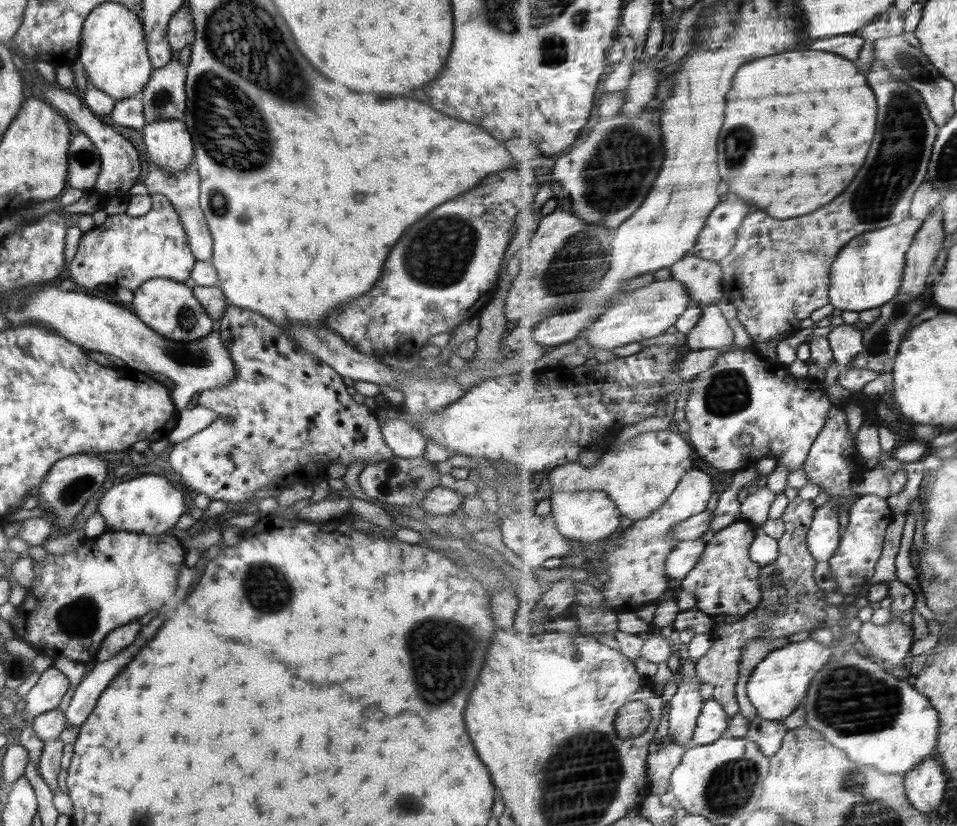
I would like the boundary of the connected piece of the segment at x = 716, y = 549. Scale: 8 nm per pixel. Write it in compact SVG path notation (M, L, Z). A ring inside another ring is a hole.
M741 519L728 526L726 529L715 534L714 538L708 542L708 548L698 568L694 569L682 582L682 588L688 592L695 592L698 597L697 607L714 617L718 614L740 614L749 618L758 607L761 606L762 588L760 588L760 574L762 574L762 565L756 564L752 560L751 549L757 538L757 528L751 522Z

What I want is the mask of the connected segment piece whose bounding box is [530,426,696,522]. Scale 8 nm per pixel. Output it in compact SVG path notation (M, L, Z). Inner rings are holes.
M674 426L660 431L649 431L640 436L625 442L622 445L613 445L610 450L600 458L596 465L586 467L582 464L572 462L549 471L541 485L541 498L537 502L530 502L532 505L544 504L558 492L582 492L582 491L604 491L618 505L622 515L634 522L650 519L650 516L658 512L669 498L677 492L682 480L688 472L694 470L694 449L687 434L680 433Z

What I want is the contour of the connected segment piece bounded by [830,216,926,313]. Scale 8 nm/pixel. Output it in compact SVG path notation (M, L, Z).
M908 218L880 230L865 232L848 243L833 264L831 304L842 310L862 312L888 304L901 293L907 269L909 250L913 247L926 220Z

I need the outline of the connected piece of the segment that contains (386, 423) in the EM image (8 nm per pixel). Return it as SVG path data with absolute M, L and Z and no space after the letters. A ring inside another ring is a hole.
M384 417L379 422L383 439L393 454L402 458L420 458L426 448L425 436L406 420Z

